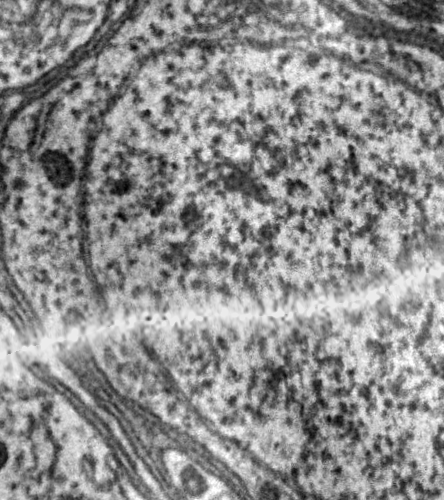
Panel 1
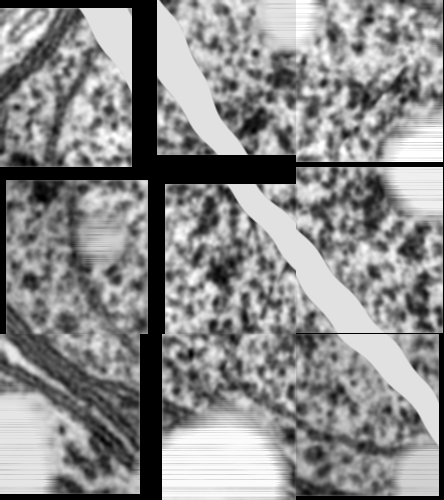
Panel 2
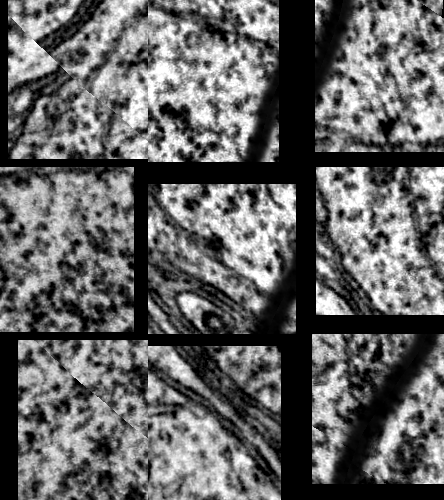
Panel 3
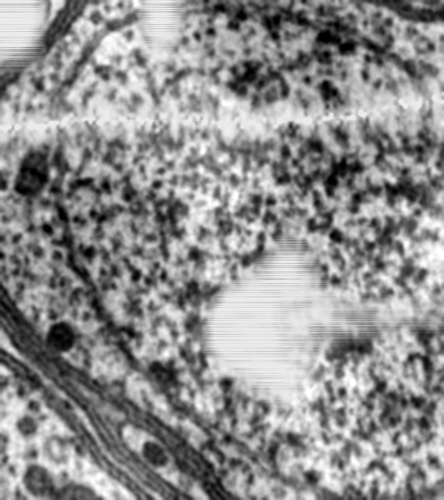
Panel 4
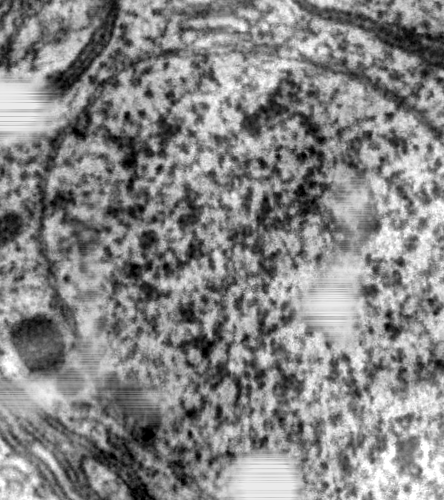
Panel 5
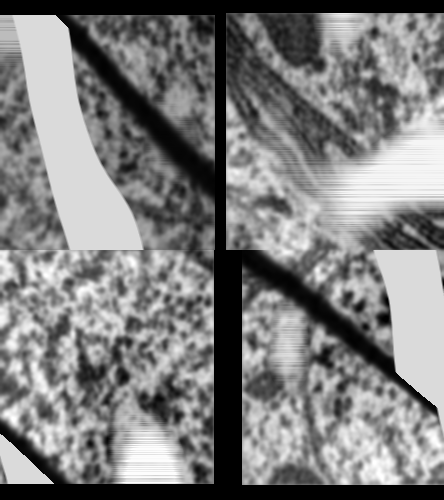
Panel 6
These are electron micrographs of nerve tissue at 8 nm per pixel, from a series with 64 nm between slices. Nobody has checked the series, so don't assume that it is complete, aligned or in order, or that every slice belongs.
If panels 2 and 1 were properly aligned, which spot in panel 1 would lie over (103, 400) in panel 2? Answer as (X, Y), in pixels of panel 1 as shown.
(122, 420)

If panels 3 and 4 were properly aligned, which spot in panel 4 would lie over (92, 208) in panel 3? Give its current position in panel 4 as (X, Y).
(224, 50)

